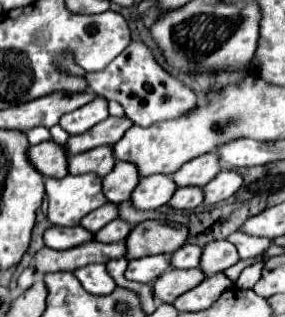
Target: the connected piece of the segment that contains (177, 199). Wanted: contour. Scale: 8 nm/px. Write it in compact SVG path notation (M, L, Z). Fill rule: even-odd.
M183 187L173 193L167 207L171 209L195 209L203 201L203 191L199 187Z

